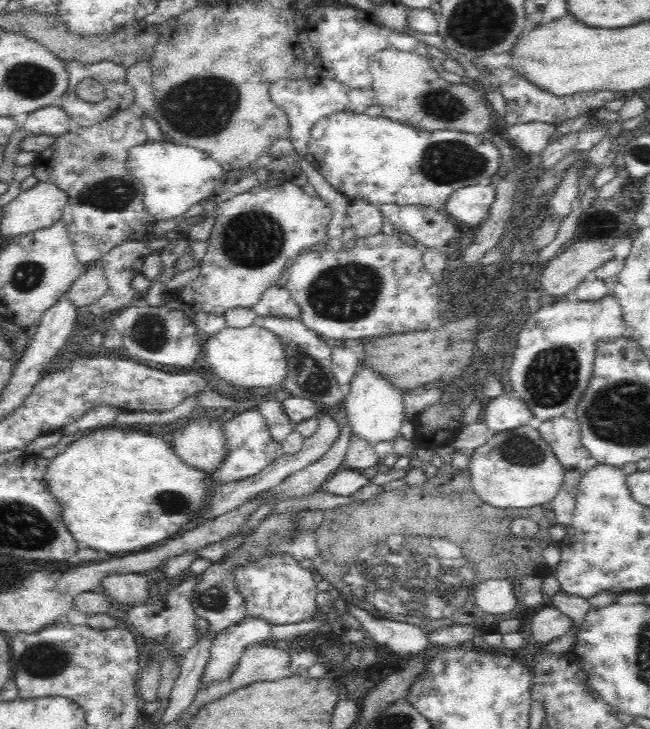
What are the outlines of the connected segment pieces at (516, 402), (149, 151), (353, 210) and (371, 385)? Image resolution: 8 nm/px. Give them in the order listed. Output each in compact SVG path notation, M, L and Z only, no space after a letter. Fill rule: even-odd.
M500 396L492 400L483 410L483 421L488 425L490 435L503 430L510 430L519 426L526 426L530 424L530 420L534 418L534 413L530 407L526 405L520 398Z
M146 142L128 150L126 170L143 184L143 207L153 222L176 220L201 208L222 185L226 173L210 155L172 142Z
M355 199L347 206L346 224L362 239L380 234L382 222L378 205Z
M359 364L351 390L344 398L347 426L350 428L351 438L359 438L368 444L392 442L399 434L401 420L404 416L403 402L400 390L384 380L379 374L364 368Z

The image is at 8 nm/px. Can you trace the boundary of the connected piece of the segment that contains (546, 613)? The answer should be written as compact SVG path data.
M548 603L533 611L530 620L530 638L536 644L547 645L572 630L573 621L555 606Z

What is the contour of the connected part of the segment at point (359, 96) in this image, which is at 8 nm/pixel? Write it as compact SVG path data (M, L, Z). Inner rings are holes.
M327 75L304 80L278 80L270 88L270 97L276 105L284 108L290 119L290 141L296 152L305 155L310 142L310 132L318 120L338 114L338 112L364 113L373 102L374 91L371 88L351 90L342 86Z

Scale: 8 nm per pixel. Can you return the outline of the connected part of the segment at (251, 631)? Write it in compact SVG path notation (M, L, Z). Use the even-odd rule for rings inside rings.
M247 615L238 624L216 634L211 640L209 657L200 675L197 690L202 692L218 682L228 682L246 648L270 641L271 628L268 621Z

